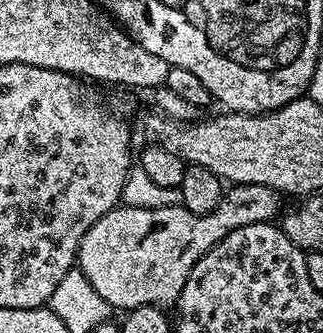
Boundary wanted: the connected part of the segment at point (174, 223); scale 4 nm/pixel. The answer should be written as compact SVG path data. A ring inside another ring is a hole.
M231 185L224 192L221 203L209 215L193 215L193 211L183 208L182 205L173 207L157 207L156 209L142 209L141 207L129 207L120 204L110 209L85 235L79 244L79 256L77 258L77 269L82 280L105 299L105 303L112 310L130 311L137 307L146 305L158 305L160 307L174 306L181 295L181 287L185 287L185 279L189 279L189 271L215 246L218 241L225 239L229 231L237 227L245 227L249 223L271 223L280 216L279 209L280 194L274 189L264 185Z

